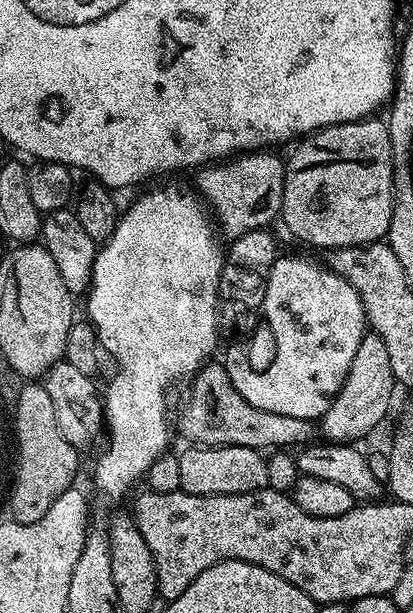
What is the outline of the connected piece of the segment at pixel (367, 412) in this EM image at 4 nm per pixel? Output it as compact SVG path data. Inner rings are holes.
M365 331L362 342L358 342L358 354L354 354L354 362L350 362L350 370L338 394L318 421L323 439L333 444L358 442L356 440L368 435L383 422L392 404L392 391L397 391L397 388L394 370L390 370L390 353L386 351L386 342L377 332Z

